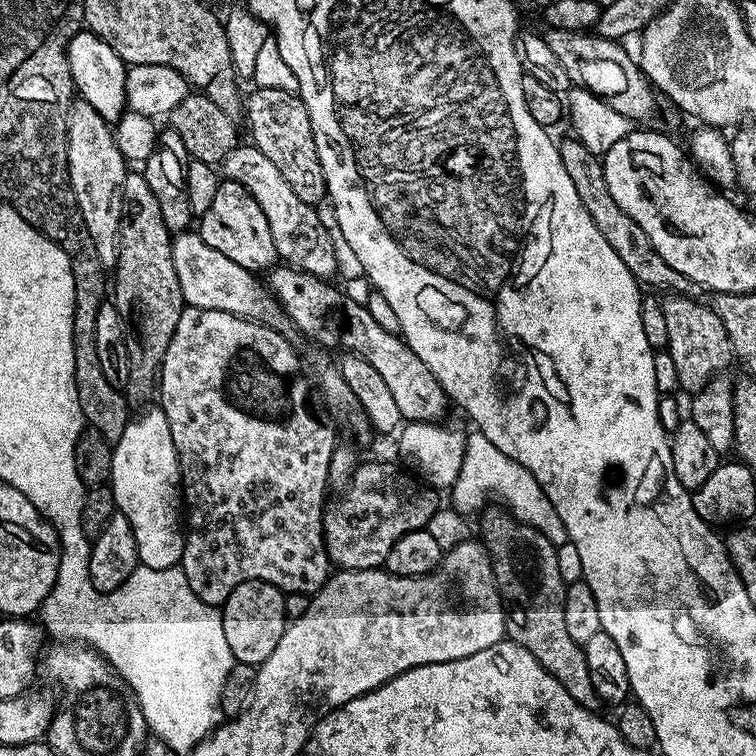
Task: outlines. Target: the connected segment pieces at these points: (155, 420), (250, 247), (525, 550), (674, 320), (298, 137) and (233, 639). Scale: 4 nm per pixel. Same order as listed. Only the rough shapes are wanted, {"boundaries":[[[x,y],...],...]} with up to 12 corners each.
{"boundaries":[[[158,406],[129,419],[110,487],[150,570],[184,559],[180,459]],[[221,179],[199,217],[206,246],[260,274],[277,263],[270,222]],[[503,507],[479,539],[506,636],[588,712],[602,702],[570,638],[557,545]],[[688,294],[663,301],[666,351],[695,394],[733,363],[722,318]],[[256,88],[251,143],[302,202],[325,199],[299,95]],[[247,580],[222,606],[235,663],[270,658],[290,623],[279,588]]]}

